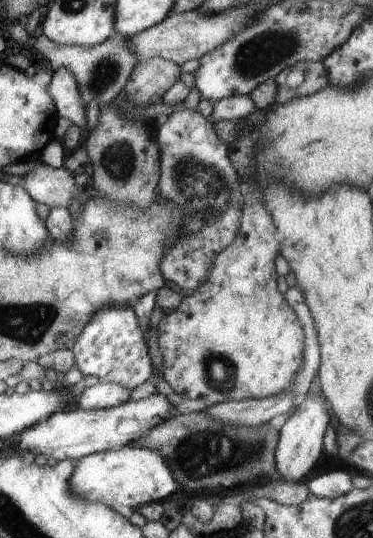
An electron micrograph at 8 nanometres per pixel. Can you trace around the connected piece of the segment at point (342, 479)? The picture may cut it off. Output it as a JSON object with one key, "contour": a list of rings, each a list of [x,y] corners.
{"contour":[[[343,470],[328,471],[308,479],[306,487],[311,495],[319,498],[334,499],[348,493],[353,488],[352,479],[350,473]]]}

